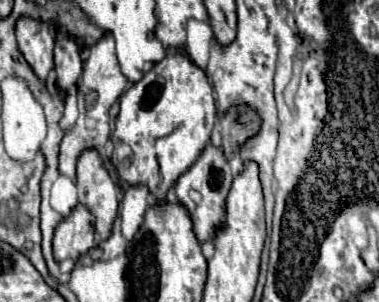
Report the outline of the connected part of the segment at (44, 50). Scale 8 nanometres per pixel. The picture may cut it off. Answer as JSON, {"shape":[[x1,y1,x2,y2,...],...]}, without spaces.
{"shape":[[22,17,16,23,16,39,18,49,24,55,26,63,34,69,40,81,46,81,48,73,54,69,52,61,54,37,50,37,50,27,42,21]]}

